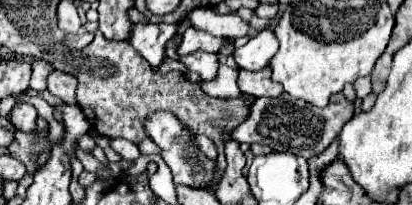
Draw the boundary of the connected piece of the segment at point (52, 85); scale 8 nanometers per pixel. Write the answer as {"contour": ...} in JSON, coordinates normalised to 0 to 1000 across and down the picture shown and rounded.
{"contour":[[[129,341],[114,380],[114,439],[129,468],[143,468],[163,507],[182,498],[182,420],[187,420],[187,380],[148,341]]]}

